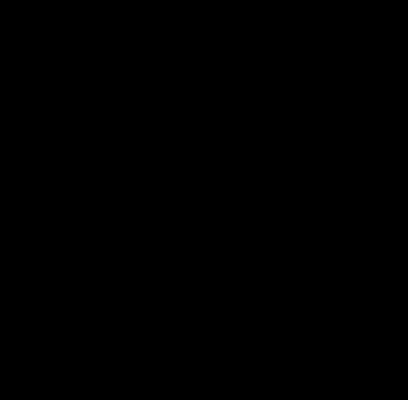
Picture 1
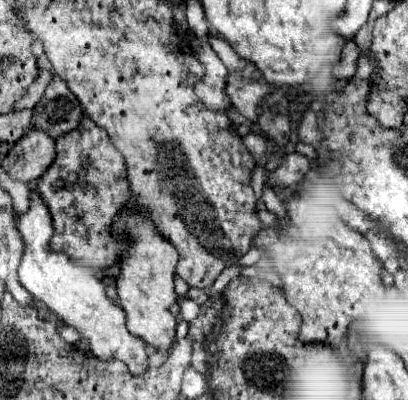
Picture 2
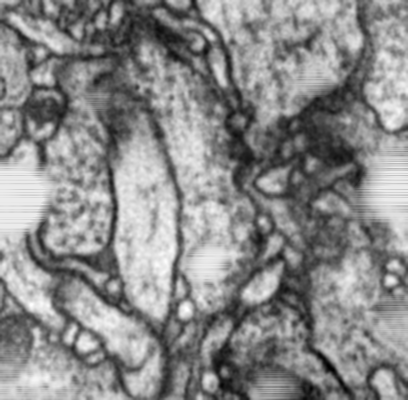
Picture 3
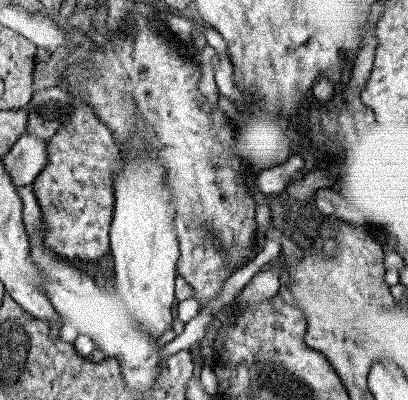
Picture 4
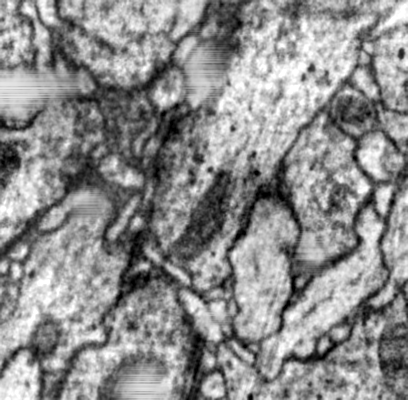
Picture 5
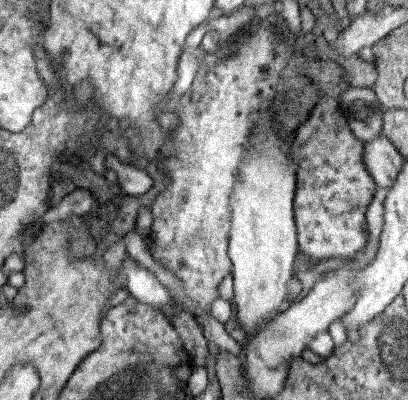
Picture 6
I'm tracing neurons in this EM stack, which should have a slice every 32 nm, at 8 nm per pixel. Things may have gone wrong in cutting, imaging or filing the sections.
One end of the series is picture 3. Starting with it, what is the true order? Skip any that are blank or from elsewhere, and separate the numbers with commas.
3, 6, 4, 5, 2

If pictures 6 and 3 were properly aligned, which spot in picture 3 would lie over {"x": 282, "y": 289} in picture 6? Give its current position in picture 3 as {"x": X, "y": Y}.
{"x": 125, "y": 289}

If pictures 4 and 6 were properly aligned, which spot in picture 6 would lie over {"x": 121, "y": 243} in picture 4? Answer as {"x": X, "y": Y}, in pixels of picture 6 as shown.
{"x": 286, "y": 243}

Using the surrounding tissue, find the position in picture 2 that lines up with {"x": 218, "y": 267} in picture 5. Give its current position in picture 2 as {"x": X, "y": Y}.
{"x": 189, "y": 267}

